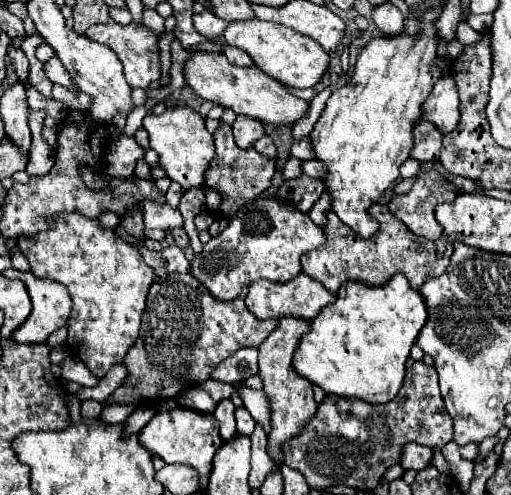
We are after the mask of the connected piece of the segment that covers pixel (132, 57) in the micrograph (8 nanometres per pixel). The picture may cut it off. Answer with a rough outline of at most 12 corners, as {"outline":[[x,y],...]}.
{"outline":[[96,24],[88,40],[110,46],[130,88],[160,80],[158,38],[146,28]]}

